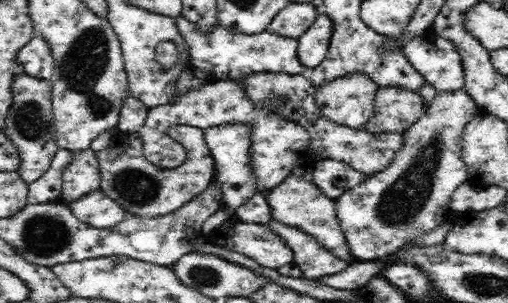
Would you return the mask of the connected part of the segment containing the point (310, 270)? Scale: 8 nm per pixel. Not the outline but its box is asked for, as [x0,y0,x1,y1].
[269,219,348,281]

